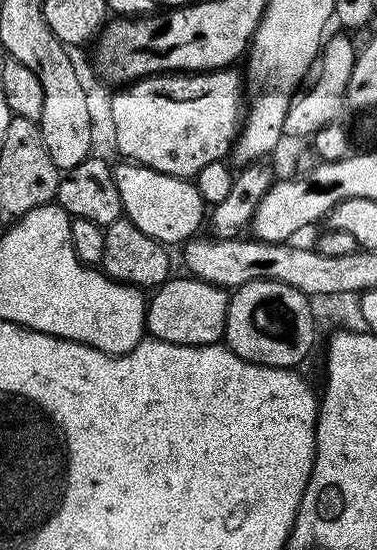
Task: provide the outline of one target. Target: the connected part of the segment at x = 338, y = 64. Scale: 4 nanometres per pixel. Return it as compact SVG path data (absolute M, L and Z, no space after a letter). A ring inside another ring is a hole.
M344 33L331 34L321 46L318 58L318 72L316 81L296 103L291 102L288 107L286 120L283 123L283 133L290 137L313 137L327 125L337 124L346 109L346 91L356 63L358 49ZM320 69L320 73L319 73ZM319 73L319 74L318 74Z

